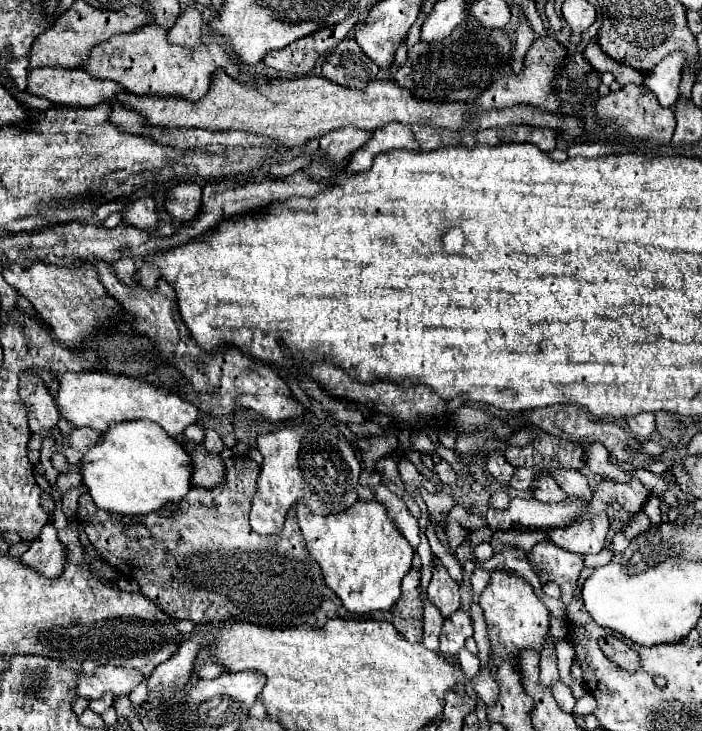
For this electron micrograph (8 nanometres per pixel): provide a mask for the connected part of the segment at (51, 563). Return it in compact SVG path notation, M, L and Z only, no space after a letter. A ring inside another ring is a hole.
M50 521L42 529L38 539L32 541L30 549L20 557L20 561L52 579L62 575L66 561L66 545L58 539L58 533Z

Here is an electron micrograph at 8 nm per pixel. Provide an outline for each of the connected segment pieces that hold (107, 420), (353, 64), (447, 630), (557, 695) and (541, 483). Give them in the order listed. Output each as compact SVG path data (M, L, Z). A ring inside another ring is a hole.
M90 371L64 373L60 377L60 391L56 395L56 405L60 415L68 419L74 427L92 427L100 433L106 431L110 423L148 419L152 423L158 423L170 437L178 439L182 437L188 425L196 423L198 417L198 407L180 399L174 393L164 391L162 387L154 387L138 379L116 377L106 373L90 373Z
M352 37L338 43L338 47L322 65L324 79L348 89L366 89L366 85L376 79L378 71L378 65L362 53Z
M458 609L444 621L444 629L440 633L440 651L446 655L456 655L468 637L472 637L472 619L464 609Z
M556 683L554 689L552 689L552 693L554 693L554 699L556 699L559 707L561 707L563 711L572 713L576 701L574 701L570 689L568 689L566 685L562 685L562 683Z
M542 475L536 485L532 487L532 495L538 499L538 501L544 501L544 503L558 503L558 501L564 501L566 499L566 493L558 487L558 483L546 475Z

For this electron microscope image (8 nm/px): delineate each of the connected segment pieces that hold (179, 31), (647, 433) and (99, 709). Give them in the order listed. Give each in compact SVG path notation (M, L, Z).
M186 7L168 35L170 43L196 47L202 41L202 13L196 7Z
M640 413L640 415L634 415L634 417L628 417L628 427L630 431L637 437L649 439L652 435L652 431L656 430L656 422L654 413Z
M104 695L102 699L94 699L94 701L90 701L90 709L94 711L94 713L106 713L110 707L112 707L112 695Z

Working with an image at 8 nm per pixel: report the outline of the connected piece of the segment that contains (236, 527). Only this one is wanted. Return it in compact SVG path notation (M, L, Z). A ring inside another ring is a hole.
M232 455L230 459L224 461L224 467L226 467L226 475L222 485L214 489L192 487L182 501L164 507L164 513L148 515L144 525L150 527L148 537L130 537L122 527L124 517L94 507L88 493L80 496L76 517L82 523L100 559L110 563L122 575L134 579L140 591L148 599L158 603L174 619L190 619L196 625L200 623L216 625L220 621L236 619L236 621L256 623L272 629L286 629L302 623L312 627L322 627L328 619L336 619L336 617L360 619L350 611L346 615L346 607L342 605L342 601L334 595L334 591L330 591L330 587L326 587L322 569L306 549L302 531L296 521L296 507L290 509L286 525L278 535L258 535L250 529L248 515L256 491L256 481L260 475L258 463L248 455Z

